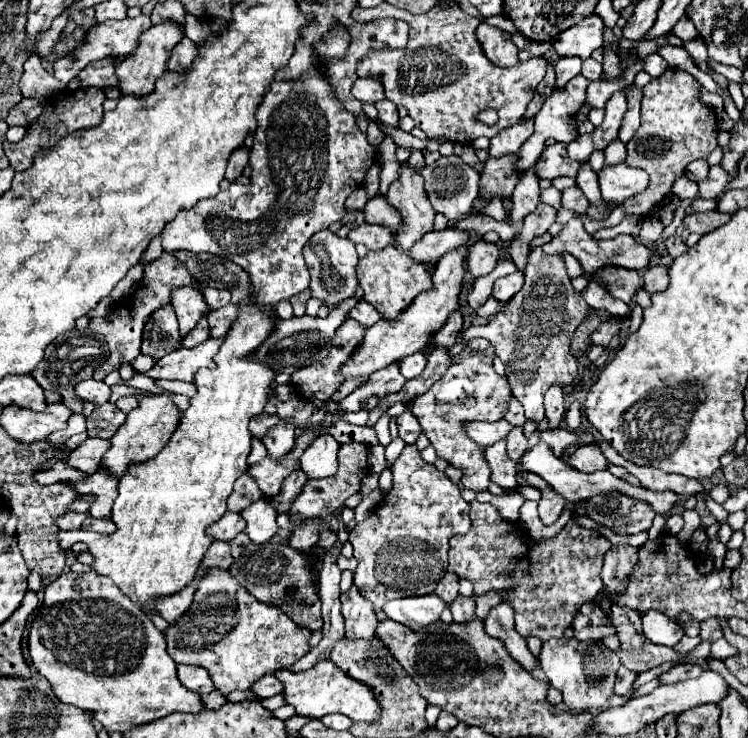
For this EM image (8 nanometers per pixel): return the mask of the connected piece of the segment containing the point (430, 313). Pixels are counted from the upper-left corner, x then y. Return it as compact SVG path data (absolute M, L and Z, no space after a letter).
M468 246L458 248L448 252L446 256L442 256L434 268L432 274L432 290L430 292L422 292L414 298L414 304L410 304L410 308L406 308L402 314L398 314L394 320L386 320L380 318L372 328L368 328L364 342L356 348L354 356L340 368L344 378L350 376L368 376L388 364L394 364L398 360L402 360L404 356L410 356L412 352L420 352L426 348L426 344L430 342L430 338L446 324L448 316L452 312L456 312L458 306L458 294L462 288L462 278L464 278L464 258L468 254Z

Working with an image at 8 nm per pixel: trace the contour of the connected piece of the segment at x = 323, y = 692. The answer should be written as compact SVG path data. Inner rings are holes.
M320 660L316 666L312 666L310 670L304 670L304 672L276 670L274 676L284 686L286 704L294 706L298 716L308 716L308 718L318 720L324 714L340 712L340 714L346 714L350 720L364 720L364 722L372 722L380 716L380 706L378 706L372 690L366 684L348 678L330 660Z

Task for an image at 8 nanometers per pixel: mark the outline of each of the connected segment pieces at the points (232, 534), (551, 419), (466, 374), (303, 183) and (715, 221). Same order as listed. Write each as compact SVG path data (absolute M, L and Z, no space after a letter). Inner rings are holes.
M226 512L222 516L222 520L210 524L208 532L214 540L222 540L222 542L230 542L232 538L236 538L236 534L240 534L246 528L246 522L242 520L242 516L238 512Z
M552 386L544 396L546 420L550 428L558 428L564 418L564 390L560 386Z
M468 354L462 360L454 362L442 380L438 380L428 392L414 398L414 408L410 412L418 418L422 432L434 446L438 458L446 460L450 466L462 470L462 484L472 492L484 492L490 484L490 466L486 464L484 448L474 444L470 436L466 436L464 424L474 420L496 422L502 420L508 412L510 400L510 384L506 376L496 374L492 366L492 356L488 354Z
M336 22L330 32L324 34L320 44L314 46L318 66L304 72L296 82L274 82L258 108L258 130L254 134L254 146L250 150L252 176L250 184L230 184L214 198L200 200L190 210L180 210L178 216L162 230L162 248L166 252L190 250L190 252L212 252L226 260L236 262L250 272L254 284L254 298L264 308L274 308L280 300L292 298L294 294L308 288L310 274L302 258L302 248L310 236L318 230L328 228L346 216L346 198L352 190L360 188L366 170L376 162L376 148L368 144L366 134L358 130L356 118L342 106L334 96L332 86L326 80L326 72L320 66L330 58L344 58L350 46L350 34Z
M712 210L712 212L704 212L704 214L692 214L692 216L686 216L684 218L684 224L690 232L696 232L696 234L708 234L720 226L724 226L732 216L730 214L722 214L718 210Z

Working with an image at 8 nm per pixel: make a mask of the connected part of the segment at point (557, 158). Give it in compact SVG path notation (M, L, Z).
M558 142L552 146L546 146L546 150L540 156L540 162L534 168L534 174L538 178L558 178L558 176L576 176L578 168L582 164L580 162L570 162L568 154L566 154L566 144Z

